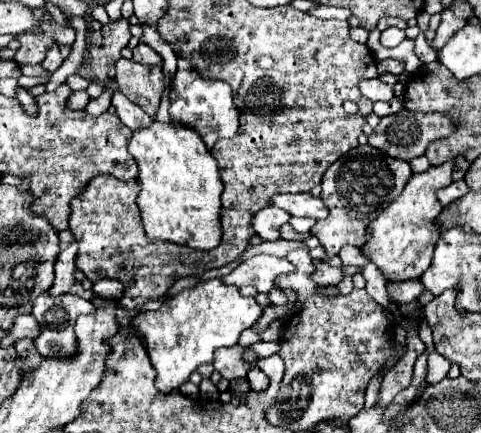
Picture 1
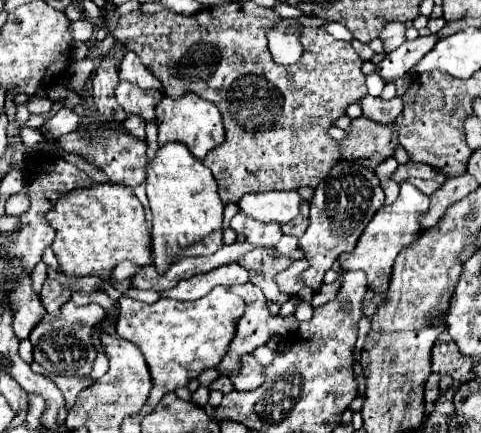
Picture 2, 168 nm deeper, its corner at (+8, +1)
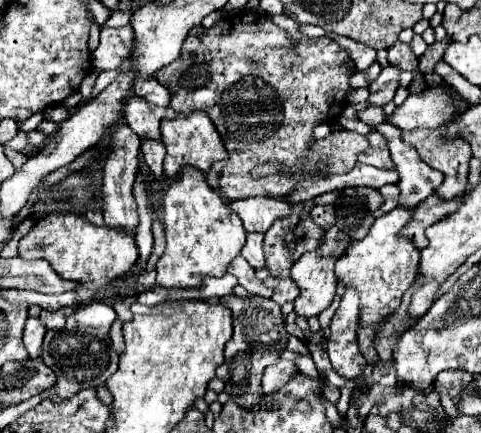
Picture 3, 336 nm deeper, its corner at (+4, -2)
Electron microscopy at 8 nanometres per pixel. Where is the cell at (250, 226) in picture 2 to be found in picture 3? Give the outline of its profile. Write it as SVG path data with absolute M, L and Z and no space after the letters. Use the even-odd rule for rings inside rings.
M248 234L248 240L246 240L246 246L242 248L242 256L248 260L248 264L254 268L254 270L260 270L264 268L264 252L262 252L262 242L264 242L264 234Z

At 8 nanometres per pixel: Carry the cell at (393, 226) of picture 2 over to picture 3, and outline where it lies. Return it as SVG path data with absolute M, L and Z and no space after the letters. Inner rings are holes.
M394 208L392 212L376 218L366 238L352 244L346 256L336 262L334 272L338 282L342 282L344 286L352 286L360 294L360 326L378 324L386 316L390 316L400 306L402 294L410 288L416 278L420 254L410 240L398 236L400 228L410 220L410 216L410 208Z

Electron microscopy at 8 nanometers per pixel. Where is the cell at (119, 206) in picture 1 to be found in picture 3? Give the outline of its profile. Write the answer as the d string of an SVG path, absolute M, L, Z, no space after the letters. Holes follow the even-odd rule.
M50 214L40 218L34 228L20 240L20 258L46 260L54 272L64 278L78 282L76 302L88 302L102 286L110 280L126 276L138 260L136 242L126 232L116 232L108 226L92 226L80 214Z

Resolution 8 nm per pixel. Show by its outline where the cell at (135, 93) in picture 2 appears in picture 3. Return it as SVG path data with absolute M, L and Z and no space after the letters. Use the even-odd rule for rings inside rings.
M138 96L126 102L124 114L128 126L140 136L140 140L160 140L160 122L164 118L176 118L172 108L156 108Z

